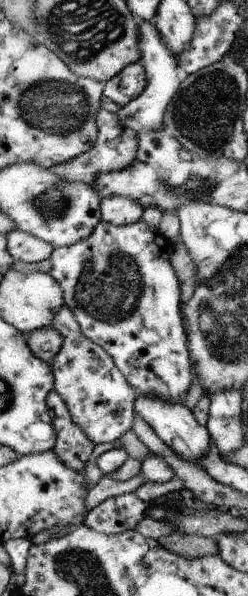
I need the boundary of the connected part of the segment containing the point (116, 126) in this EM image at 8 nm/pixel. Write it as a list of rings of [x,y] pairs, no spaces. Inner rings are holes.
[[[105,109],[99,111],[97,124],[98,139],[95,139],[93,147],[82,155],[67,159],[67,161],[63,161],[63,164],[59,167],[55,167],[54,170],[57,171],[59,175],[63,175],[63,179],[65,179],[67,183],[93,184],[93,181],[95,181],[99,175],[127,169],[129,163],[135,161],[137,137],[135,137],[135,131],[133,131],[133,129],[125,127],[117,115]]]

